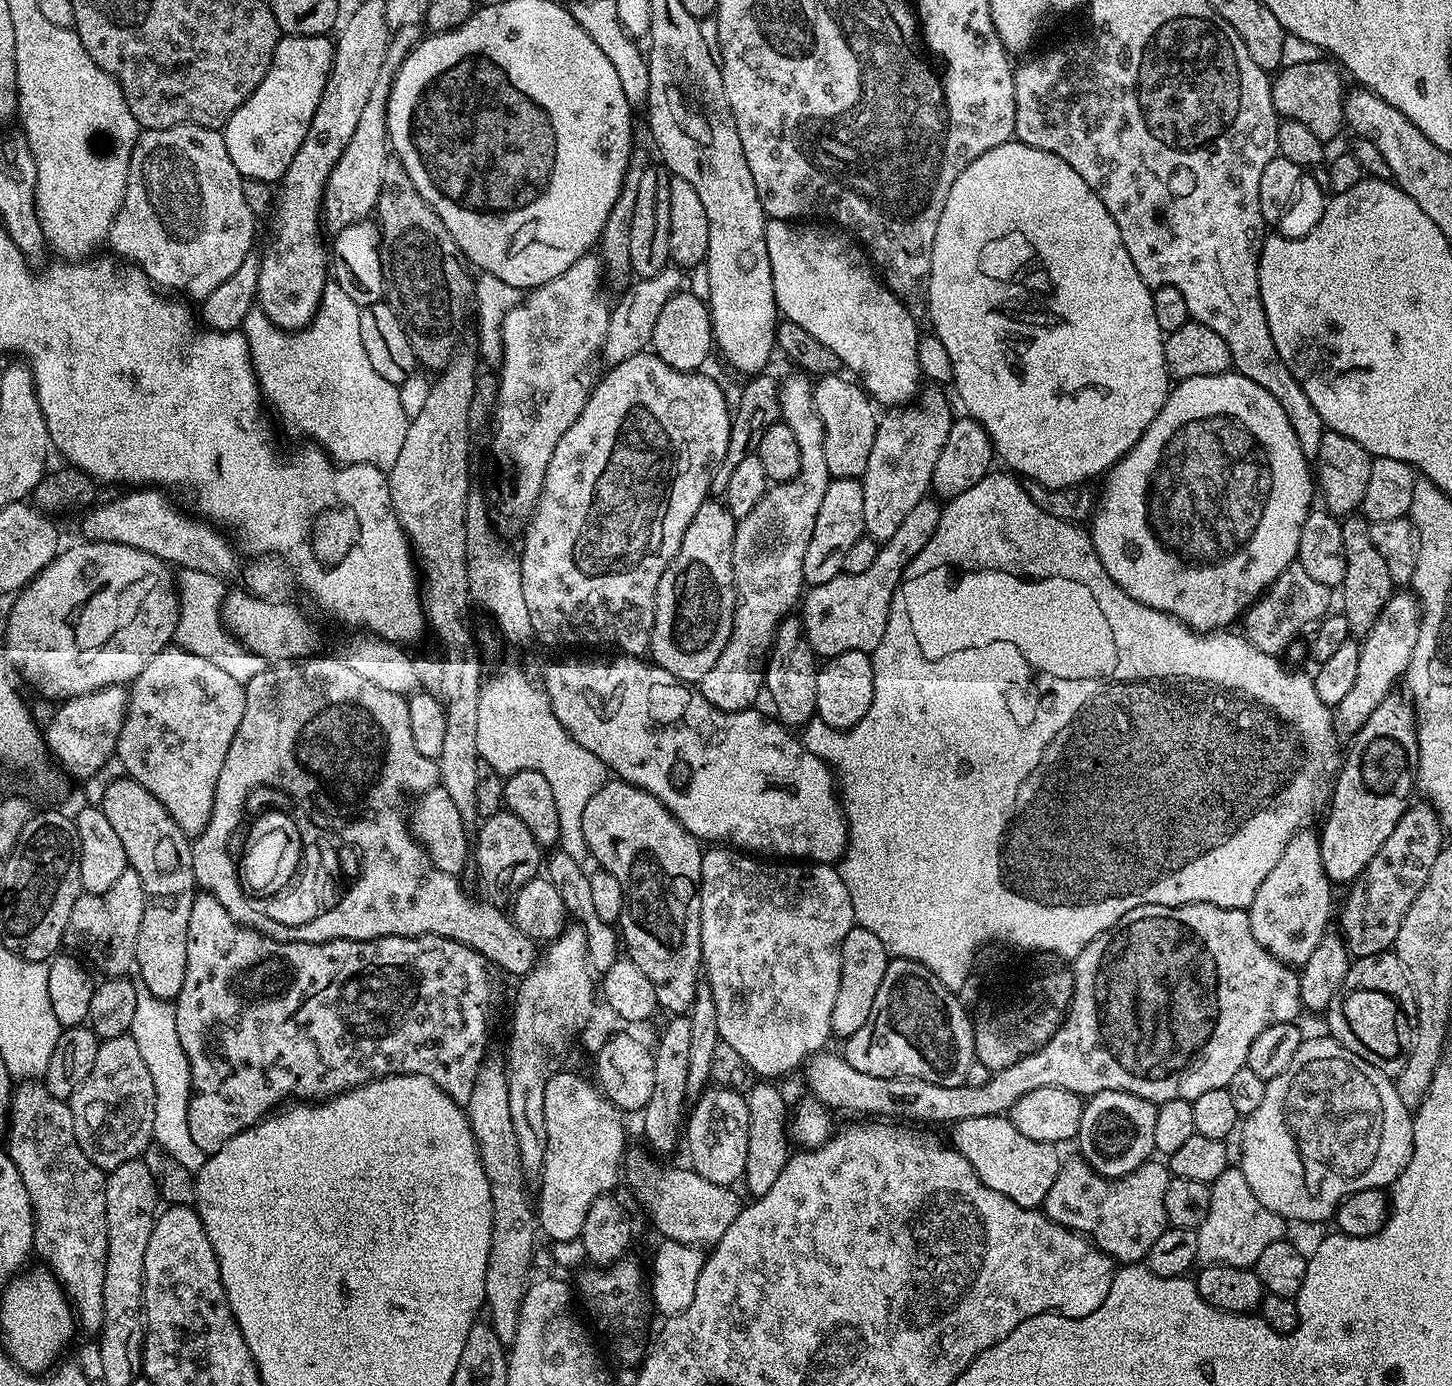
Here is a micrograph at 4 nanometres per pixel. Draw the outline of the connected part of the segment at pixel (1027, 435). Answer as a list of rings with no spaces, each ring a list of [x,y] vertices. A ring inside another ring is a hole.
[[[1013,138],[1002,146],[994,146],[994,150],[986,150],[986,154],[982,154],[974,162],[970,162],[970,166],[960,169],[954,186],[950,186],[950,195],[946,197],[946,206],[942,206],[942,218],[938,218],[938,234],[934,234],[932,265],[928,275],[928,291],[926,293],[928,316],[932,319],[933,326],[936,327],[933,328],[934,335],[941,340],[943,346],[946,346],[946,351],[950,354],[950,361],[953,362],[951,383],[954,387],[956,386],[956,392],[960,395],[961,402],[964,403],[963,411],[973,420],[978,421],[990,434],[995,455],[999,459],[1001,456],[1009,464],[1007,467],[1017,477],[1037,480],[1042,482],[1042,486],[1050,486],[1051,488],[1083,485],[1085,483],[1083,480],[1088,480],[1091,476],[1096,475],[1099,477],[1101,474],[1107,473],[1109,468],[1114,467],[1136,445],[1138,438],[1142,438],[1146,426],[1150,426],[1150,422],[1154,422],[1158,410],[1162,410],[1162,406],[1168,397],[1170,377],[1166,370],[1166,358],[1164,357],[1164,337],[1166,333],[1158,326],[1158,318],[1154,318],[1152,294],[1153,289],[1146,282],[1142,282],[1142,274],[1138,274],[1130,254],[1126,251],[1126,246],[1122,246],[1122,234],[1118,234],[1118,226],[1115,224],[1114,218],[1110,218],[1110,210],[1106,210],[1106,206],[1102,206],[1102,198],[1098,198],[1098,194],[1094,194],[1094,190],[1090,190],[1090,186],[1086,186],[1082,174],[1078,174],[1078,170],[1074,170],[1074,166],[1062,162],[1062,158],[1058,158],[1058,154],[1034,146],[1026,146],[1020,140]]]

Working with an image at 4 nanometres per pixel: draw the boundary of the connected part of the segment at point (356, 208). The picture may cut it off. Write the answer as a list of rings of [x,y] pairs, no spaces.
[[[411,22],[391,33],[386,56],[378,74],[378,82],[374,82],[374,90],[370,90],[370,98],[358,118],[358,126],[354,126],[350,142],[346,142],[346,148],[342,150],[334,168],[330,170],[322,209],[322,224],[327,231],[329,228],[329,233],[341,232],[346,226],[355,224],[357,220],[365,219],[376,207],[378,190],[382,186],[382,166],[390,156],[386,110],[388,95],[392,89],[392,78],[400,69],[402,61],[420,43],[422,28],[420,32],[419,27],[421,28],[419,23]]]

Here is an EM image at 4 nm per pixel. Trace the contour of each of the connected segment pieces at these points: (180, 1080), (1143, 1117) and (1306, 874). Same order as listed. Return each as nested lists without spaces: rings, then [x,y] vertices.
[[[143,986],[137,987],[136,997],[138,1006],[134,1006],[134,1022],[130,1034],[134,1042],[138,1042],[138,1050],[146,1061],[146,1070],[150,1070],[150,1078],[154,1082],[153,1141],[155,1147],[160,1147],[167,1157],[195,1174],[204,1165],[206,1154],[198,1150],[194,1138],[190,1138],[190,1062],[186,1058],[186,1050],[182,1050],[182,1042],[178,1042],[178,1022],[173,1001],[154,998],[154,994],[150,994],[150,990]]]
[[[1102,1090],[1087,1097],[1078,1141],[1079,1155],[1103,1176],[1125,1176],[1142,1166],[1153,1153],[1154,1118],[1157,1105],[1146,1098],[1138,1098],[1122,1090]]]
[[[1297,831],[1288,839],[1286,850],[1274,862],[1274,870],[1262,878],[1262,886],[1254,894],[1254,902],[1246,910],[1252,936],[1274,958],[1289,966],[1303,966],[1314,954],[1314,946],[1322,942],[1329,931],[1328,919],[1333,919],[1332,891],[1334,885],[1322,866],[1320,837],[1315,831]]]

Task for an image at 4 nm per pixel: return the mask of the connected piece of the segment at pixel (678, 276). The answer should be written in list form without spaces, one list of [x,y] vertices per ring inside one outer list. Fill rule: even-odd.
[[[669,266],[658,274],[646,276],[629,283],[620,301],[611,305],[608,314],[608,329],[602,349],[602,360],[611,366],[626,358],[634,358],[634,354],[645,351],[652,343],[654,326],[658,326],[658,314],[662,314],[662,306],[670,302],[675,292],[685,287],[686,276],[681,269]]]

